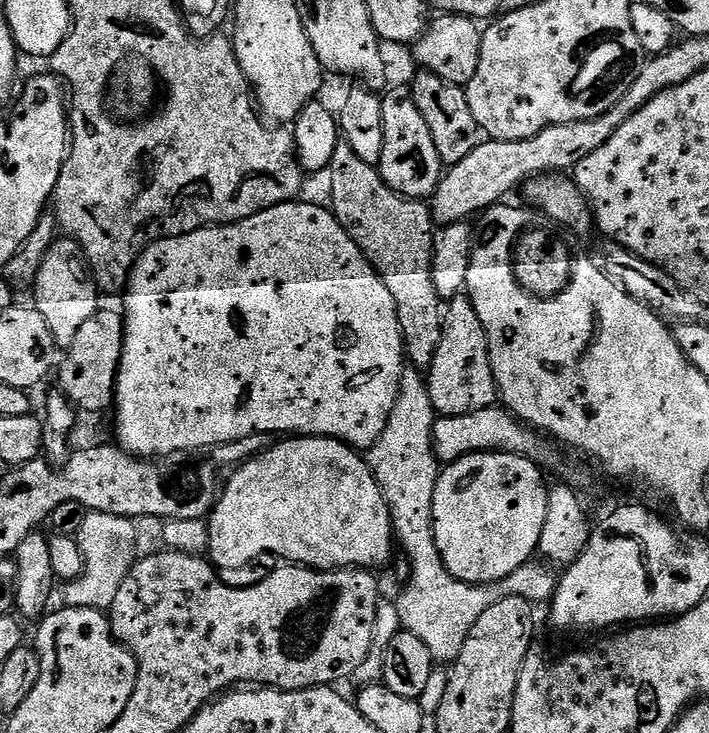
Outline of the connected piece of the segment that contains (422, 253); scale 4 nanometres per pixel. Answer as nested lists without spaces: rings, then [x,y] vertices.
[[[342,138],[326,169],[327,176],[328,192],[332,195],[330,211],[394,297],[407,363],[413,369],[426,370],[434,362],[434,354],[438,354],[438,342],[442,342],[444,329],[444,308],[432,273],[434,221],[431,207],[424,200],[410,200],[395,192],[380,177],[379,167],[362,162]]]

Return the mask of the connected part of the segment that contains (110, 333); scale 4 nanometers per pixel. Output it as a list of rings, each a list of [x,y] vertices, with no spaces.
[[[101,307],[78,329],[74,342],[58,364],[59,391],[72,407],[84,414],[101,414],[113,407],[116,398],[116,375],[124,349],[124,317],[119,311]]]

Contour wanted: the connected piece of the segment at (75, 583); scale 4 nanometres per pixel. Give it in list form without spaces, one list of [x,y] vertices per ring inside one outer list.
[[[88,512],[82,526],[75,535],[77,546],[84,560],[84,570],[79,577],[65,585],[63,600],[67,607],[98,609],[106,612],[111,608],[118,589],[122,586],[135,564],[136,528],[135,521],[129,517]]]

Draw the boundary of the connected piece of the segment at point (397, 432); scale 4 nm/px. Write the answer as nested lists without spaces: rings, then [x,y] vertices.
[[[405,371],[390,422],[386,422],[382,438],[378,438],[376,445],[367,449],[366,459],[392,511],[395,539],[399,547],[400,544],[404,547],[404,554],[408,558],[408,585],[404,593],[394,600],[402,629],[414,634],[414,638],[422,638],[433,661],[440,663],[441,660],[444,663],[441,665],[448,666],[458,658],[474,622],[478,622],[478,618],[482,618],[482,614],[486,614],[494,602],[521,596],[534,606],[547,605],[556,593],[558,576],[544,562],[526,563],[514,570],[514,574],[502,578],[499,584],[467,584],[450,574],[442,562],[442,554],[438,554],[438,542],[434,542],[434,486],[438,486],[442,471],[432,439],[437,419],[436,407],[430,402],[427,379],[419,371]]]

